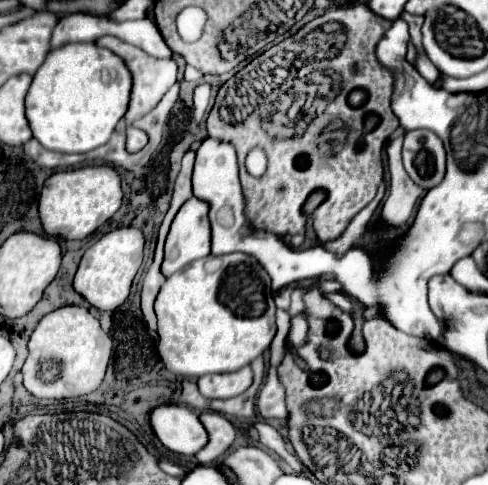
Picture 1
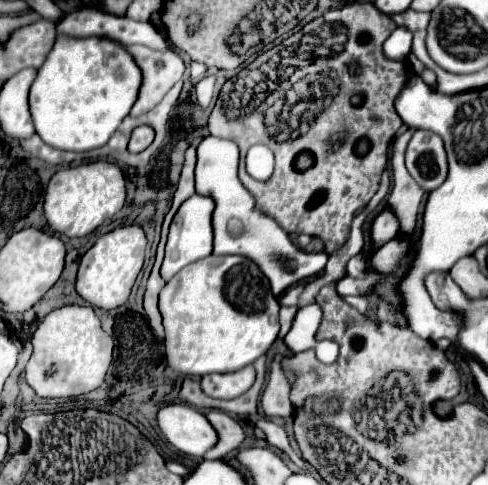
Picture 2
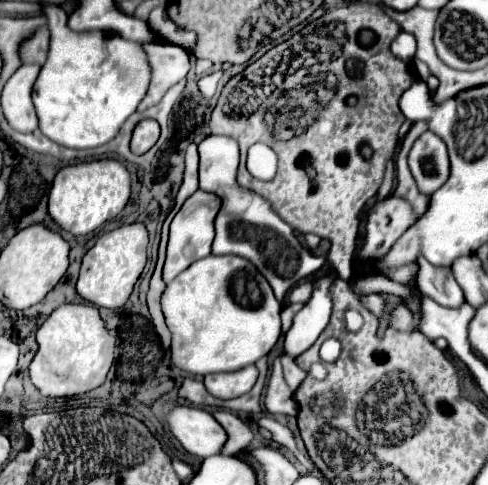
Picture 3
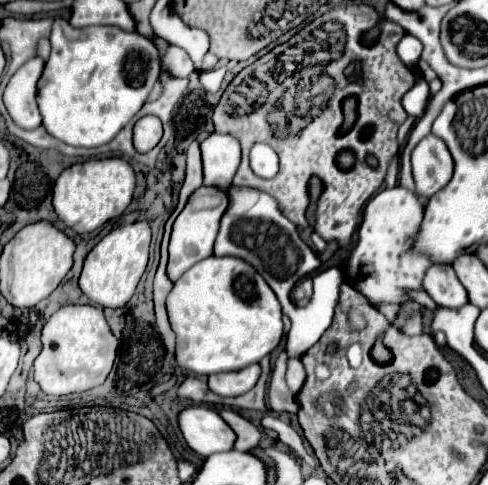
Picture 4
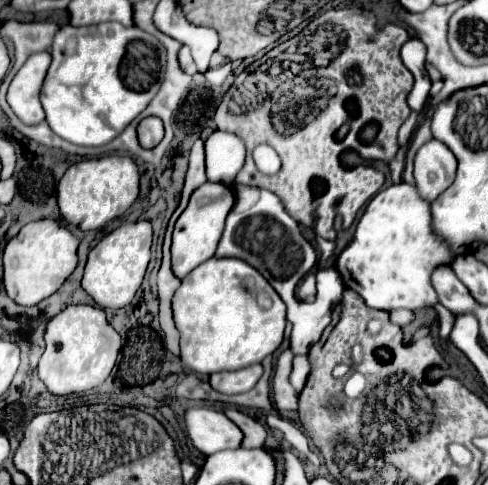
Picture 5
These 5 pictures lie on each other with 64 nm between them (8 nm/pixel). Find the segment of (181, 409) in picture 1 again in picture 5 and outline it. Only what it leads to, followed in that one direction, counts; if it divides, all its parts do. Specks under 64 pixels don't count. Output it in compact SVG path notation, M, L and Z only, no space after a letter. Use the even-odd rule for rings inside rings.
M190 408L184 414L184 422L188 438L204 456L238 448L242 442L242 432L224 416L224 412L212 408Z

